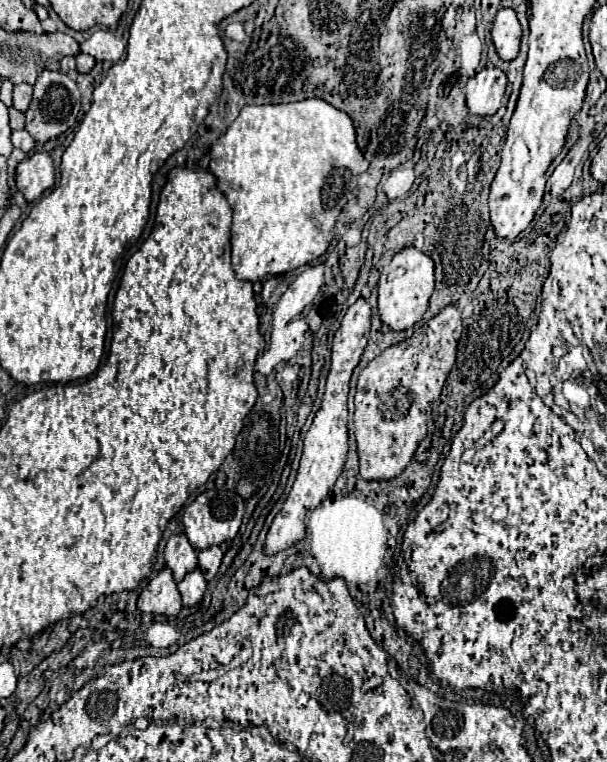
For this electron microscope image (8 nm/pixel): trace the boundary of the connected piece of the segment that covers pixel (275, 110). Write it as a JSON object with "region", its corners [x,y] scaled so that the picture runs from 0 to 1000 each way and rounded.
{"region":[[[512,127],[512,130],[499,130],[499,133],[486,133],[486,135],[466,135],[466,138],[404,138],[397,143],[394,154],[374,167],[374,172],[348,193],[348,211],[344,211],[344,224],[354,232],[361,232],[357,243],[371,253],[374,264],[384,272],[381,322],[384,322],[387,364],[400,366],[400,369],[437,369],[450,361],[483,356],[483,353],[489,353],[496,348],[506,348],[516,340],[529,337],[539,329],[542,319],[549,316],[549,298],[552,298],[552,290],[555,290],[565,269],[572,266],[572,253],[588,243],[588,232],[605,219],[608,219],[608,211],[598,206],[598,201],[591,198],[591,193],[585,188],[585,167],[582,167],[578,154],[572,148],[552,143],[549,138],[542,138],[535,130]]]}

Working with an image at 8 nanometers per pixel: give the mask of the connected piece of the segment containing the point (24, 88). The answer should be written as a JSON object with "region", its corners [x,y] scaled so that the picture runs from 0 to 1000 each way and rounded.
{"region":[[[31,109],[21,117],[21,140],[28,146],[44,146],[48,135],[51,135],[51,125],[54,125],[54,114],[48,109]]]}

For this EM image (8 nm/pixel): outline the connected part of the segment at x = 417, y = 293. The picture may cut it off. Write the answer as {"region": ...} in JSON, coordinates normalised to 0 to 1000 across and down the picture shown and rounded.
{"region":[[[667,324],[664,329],[657,329],[647,337],[647,343],[631,350],[624,361],[624,374],[621,374],[624,403],[621,406],[624,406],[628,421],[644,434],[667,434],[680,429],[687,421],[697,419],[703,408],[703,398],[713,385],[713,371],[717,371],[717,364],[713,364],[710,337],[703,337],[697,329],[684,324]]]}

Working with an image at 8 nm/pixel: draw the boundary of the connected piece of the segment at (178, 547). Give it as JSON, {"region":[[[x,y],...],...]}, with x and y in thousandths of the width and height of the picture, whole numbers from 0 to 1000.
{"region":[[[285,702],[275,715],[272,715],[272,736],[275,744],[285,749],[285,760],[295,765],[311,749],[325,747],[325,726],[315,718],[315,713],[308,710],[308,705],[298,702]]]}

